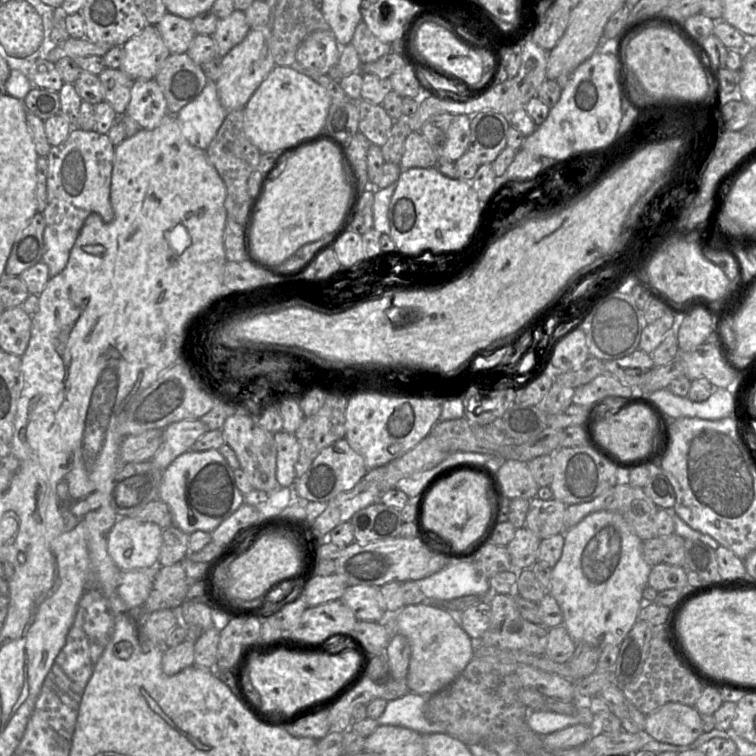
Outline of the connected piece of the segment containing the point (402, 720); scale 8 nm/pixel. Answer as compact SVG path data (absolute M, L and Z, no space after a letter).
M407 692L400 698L388 701L384 712L377 719L378 724L402 726L422 735L445 733L442 724L432 723L425 717L424 706L427 697Z

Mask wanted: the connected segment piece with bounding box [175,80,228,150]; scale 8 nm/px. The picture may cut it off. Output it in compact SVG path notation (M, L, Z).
M209 81L200 94L175 115L188 142L206 149L227 115L221 105L215 81Z

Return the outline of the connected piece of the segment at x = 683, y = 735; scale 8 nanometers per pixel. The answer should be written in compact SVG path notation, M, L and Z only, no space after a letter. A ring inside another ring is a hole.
M668 702L646 715L644 731L659 742L688 746L704 733L701 717L694 706Z

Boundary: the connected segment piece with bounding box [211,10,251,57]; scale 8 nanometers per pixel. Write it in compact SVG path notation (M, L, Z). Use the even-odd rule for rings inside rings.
M234 10L229 16L218 19L217 27L211 35L218 48L218 56L225 56L238 45L251 30L243 11Z

